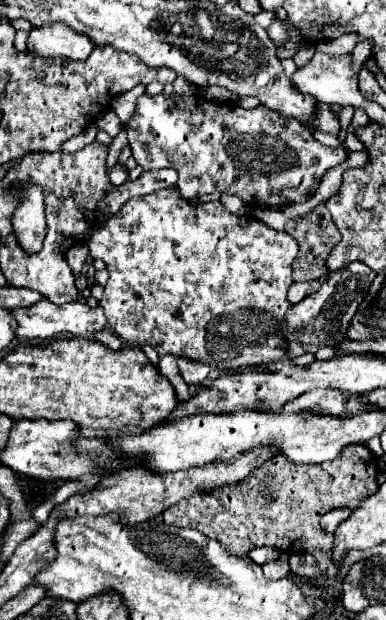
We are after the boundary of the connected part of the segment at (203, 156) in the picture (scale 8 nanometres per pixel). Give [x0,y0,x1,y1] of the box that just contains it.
[126,94,346,208]

